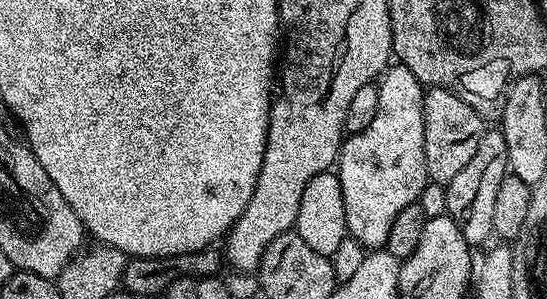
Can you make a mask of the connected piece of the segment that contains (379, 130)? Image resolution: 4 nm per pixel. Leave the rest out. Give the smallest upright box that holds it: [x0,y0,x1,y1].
[335,65,429,248]

